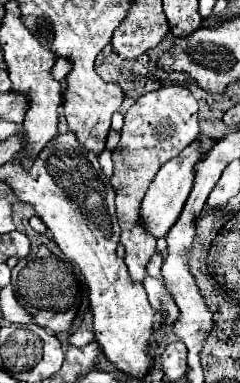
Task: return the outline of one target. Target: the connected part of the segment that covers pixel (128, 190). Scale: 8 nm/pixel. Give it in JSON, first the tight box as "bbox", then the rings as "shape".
{"bbox":[111,84,199,282],"shape":[[[179,84],[173,86],[163,86],[155,92],[147,92],[145,96],[141,96],[125,114],[125,126],[121,130],[121,140],[113,150],[113,176],[111,176],[111,184],[117,192],[117,218],[121,222],[121,244],[125,246],[125,264],[129,266],[129,274],[133,278],[133,282],[143,282],[143,276],[147,274],[145,266],[149,264],[151,254],[155,252],[155,238],[151,238],[151,234],[147,234],[147,228],[143,226],[143,222],[139,222],[139,204],[145,198],[145,192],[149,188],[149,184],[153,182],[155,174],[159,172],[159,168],[169,162],[171,158],[175,158],[183,148],[187,148],[195,138],[199,136],[199,102],[193,98],[193,94]]]}

